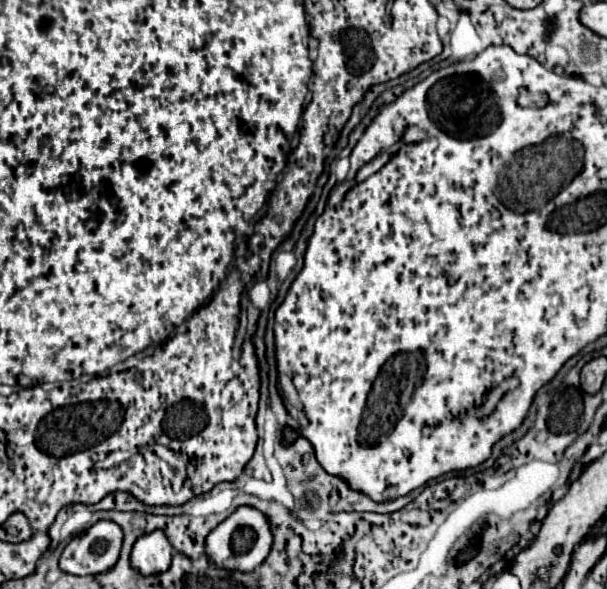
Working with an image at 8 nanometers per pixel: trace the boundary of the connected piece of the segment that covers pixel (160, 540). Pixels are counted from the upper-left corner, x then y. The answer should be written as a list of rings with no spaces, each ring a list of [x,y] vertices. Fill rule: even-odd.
[[[155,529],[151,533],[141,535],[131,551],[131,565],[143,573],[161,573],[171,563],[173,545],[169,543],[167,535],[161,529]]]

